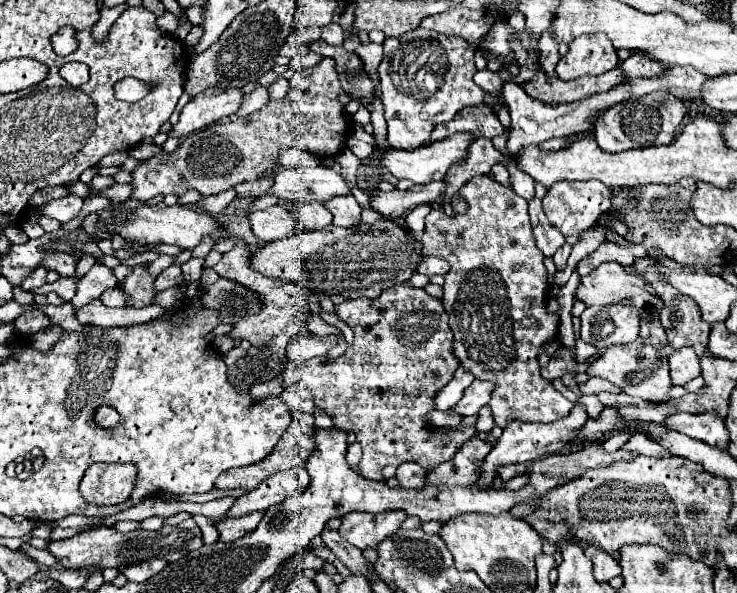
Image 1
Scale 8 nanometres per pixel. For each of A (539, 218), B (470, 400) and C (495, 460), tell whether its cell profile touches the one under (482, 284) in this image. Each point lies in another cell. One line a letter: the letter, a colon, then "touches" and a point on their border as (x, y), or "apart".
A: touches (533, 233)
B: touches (492, 382)
C: touches (540, 421)

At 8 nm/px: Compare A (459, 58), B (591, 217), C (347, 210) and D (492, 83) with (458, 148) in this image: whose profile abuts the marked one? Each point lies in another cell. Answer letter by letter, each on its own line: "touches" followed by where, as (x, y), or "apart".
A: touches (406, 149)
B: apart
C: apart
D: apart

